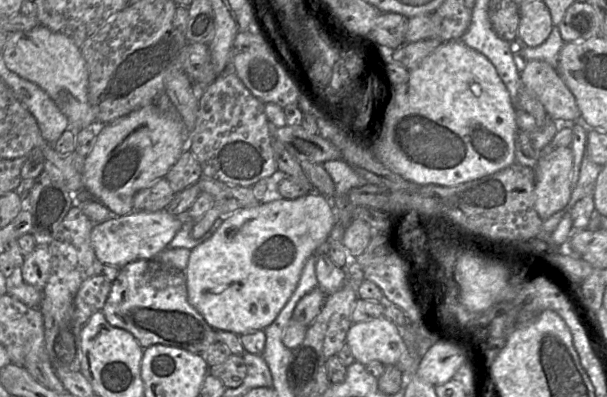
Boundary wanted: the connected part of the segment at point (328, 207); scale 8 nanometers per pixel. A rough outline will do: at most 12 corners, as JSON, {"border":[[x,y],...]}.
{"border":[[267,197],[191,250],[190,304],[264,330],[328,239],[332,201]]}

